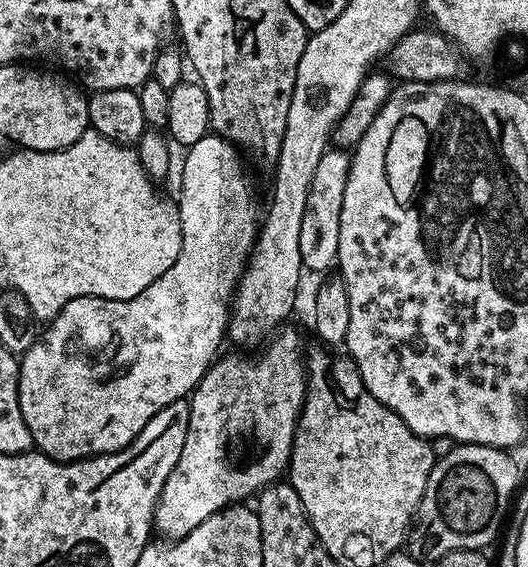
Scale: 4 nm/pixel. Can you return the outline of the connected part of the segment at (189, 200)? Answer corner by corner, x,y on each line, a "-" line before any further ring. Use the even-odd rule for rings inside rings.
207,135
204,139
200,139
200,143
189,146
185,153
186,158
182,161
182,186
178,189
178,197
176,196
180,215
180,231
182,232
182,250
176,263
172,263
172,267
168,267
168,271
164,271
164,275
160,275
160,279
156,279
152,287
144,287
140,295
127,301
113,301
99,297
72,299
72,303
65,305
54,316
53,321
41,330
36,344
27,353
21,354
18,389
23,421
27,424
28,431
31,432
31,439
37,452
45,453
54,461
83,461
85,457
101,457
128,447
128,443
132,443
132,439
136,439
136,435
144,431
152,415
156,415
173,401
189,398
194,388
202,382
202,377
206,374
207,369
214,364
216,354
219,352
217,349
222,345
222,337
224,341
227,336
230,324
230,303
235,289
238,288
238,280
242,278
242,273
246,269
246,262
250,259
250,252
254,249
254,241
258,238
260,209
258,213
254,193
250,190
250,181
246,178
246,165
242,162
243,154
229,141
217,135

